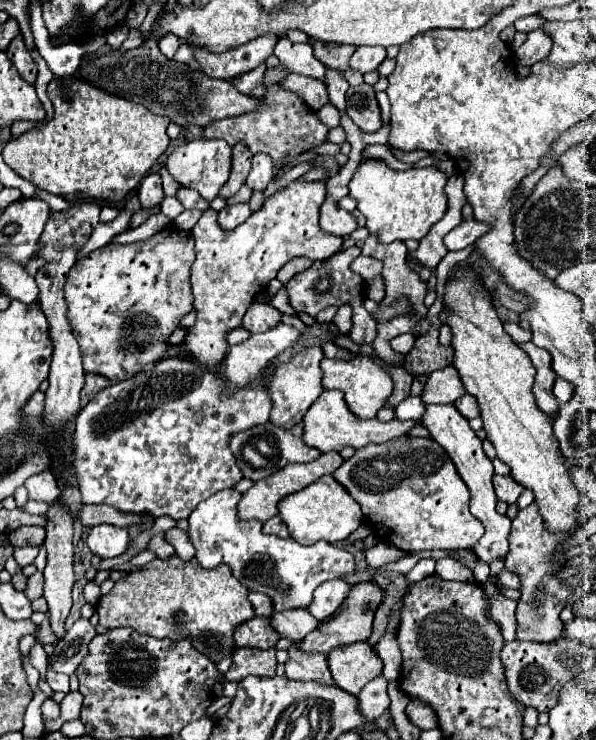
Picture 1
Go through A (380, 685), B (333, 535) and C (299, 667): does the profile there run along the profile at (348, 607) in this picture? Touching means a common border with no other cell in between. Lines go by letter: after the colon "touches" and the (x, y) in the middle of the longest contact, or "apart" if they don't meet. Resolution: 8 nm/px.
A: apart
B: apart
C: touches (311, 650)

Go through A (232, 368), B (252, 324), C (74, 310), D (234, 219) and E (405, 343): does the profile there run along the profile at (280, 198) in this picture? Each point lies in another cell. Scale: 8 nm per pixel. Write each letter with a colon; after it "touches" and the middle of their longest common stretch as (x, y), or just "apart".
A: touches (225, 356)
B: touches (245, 312)
C: touches (191, 270)
D: touches (234, 227)
E: apart

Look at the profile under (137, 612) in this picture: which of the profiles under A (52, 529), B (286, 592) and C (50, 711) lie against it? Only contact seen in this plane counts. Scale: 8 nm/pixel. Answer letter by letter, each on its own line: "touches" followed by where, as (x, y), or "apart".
A: apart
B: touches (229, 569)
C: apart

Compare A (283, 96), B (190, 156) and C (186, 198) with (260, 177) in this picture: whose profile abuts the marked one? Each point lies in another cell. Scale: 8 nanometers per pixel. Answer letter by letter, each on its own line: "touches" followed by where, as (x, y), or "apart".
A: touches (267, 154)
B: apart
C: apart

